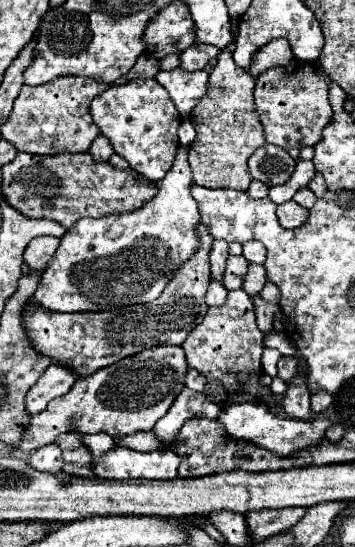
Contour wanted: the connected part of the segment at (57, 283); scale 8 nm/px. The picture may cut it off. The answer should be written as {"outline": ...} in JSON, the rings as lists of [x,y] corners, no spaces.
{"outline":[[[178,147],[176,161],[166,173],[164,179],[156,183],[158,193],[148,205],[138,209],[136,213],[126,215],[112,215],[112,217],[84,217],[64,233],[60,239],[60,247],[54,253],[52,261],[48,263],[48,269],[42,273],[40,285],[34,293],[34,301],[42,307],[54,309],[54,311],[104,311],[134,303],[148,303],[162,295],[168,281],[174,277],[174,271],[188,261],[188,257],[196,251],[198,237],[196,237],[196,225],[200,221],[198,205],[194,197],[190,195],[192,187],[192,171],[188,165],[188,147]]]}

